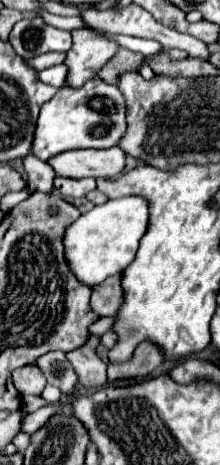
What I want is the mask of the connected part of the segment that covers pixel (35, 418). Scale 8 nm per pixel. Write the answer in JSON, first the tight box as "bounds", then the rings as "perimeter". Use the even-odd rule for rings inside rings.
{"bounds":[21,406,57,434],"perimeter":[[[45,406],[45,408],[37,410],[37,412],[27,414],[25,420],[23,420],[21,432],[25,432],[25,434],[33,434],[33,432],[35,432],[37,428],[41,428],[41,424],[45,424],[45,420],[49,420],[49,416],[55,414],[55,412],[57,412],[57,406]]]}

